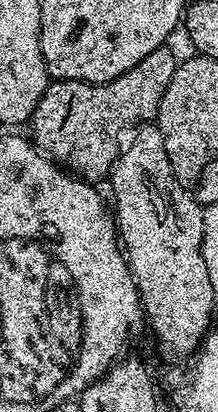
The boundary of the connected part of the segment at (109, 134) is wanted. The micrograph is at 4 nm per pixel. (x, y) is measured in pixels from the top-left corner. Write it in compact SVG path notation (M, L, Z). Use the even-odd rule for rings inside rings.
M165 44L154 48L154 52L146 56L146 60L134 64L130 72L122 72L122 76L109 82L49 81L30 119L30 127L32 126L30 138L36 149L48 155L65 171L75 174L85 182L96 184L99 183L99 178L107 179L122 153L120 137L124 133L127 135L129 131L141 124L155 123L156 113L162 104L162 96L166 96L166 88L170 80L174 80L174 72L178 65L178 57L176 58L175 52L170 47L171 45Z

